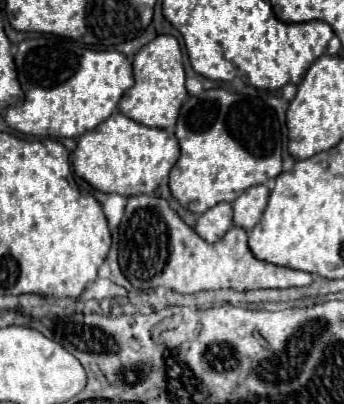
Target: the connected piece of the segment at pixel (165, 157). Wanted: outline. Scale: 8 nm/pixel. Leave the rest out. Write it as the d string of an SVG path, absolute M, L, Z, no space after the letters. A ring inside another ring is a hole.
M114 111L96 129L84 133L78 139L78 147L72 154L72 170L76 185L81 191L94 195L94 191L118 193L124 197L154 193L164 177L180 157L180 145L172 131L152 129L130 117ZM76 180L84 180L82 188Z

